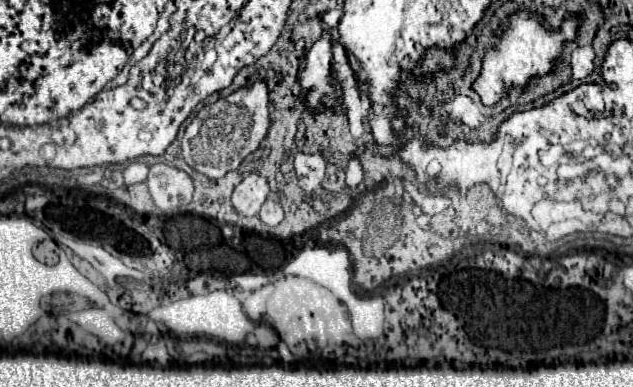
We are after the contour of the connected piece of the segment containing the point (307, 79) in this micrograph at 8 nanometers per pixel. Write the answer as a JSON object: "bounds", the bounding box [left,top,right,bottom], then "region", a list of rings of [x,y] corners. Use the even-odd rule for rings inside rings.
{"bounds":[300,34,336,112],"region":[[[326,34],[310,48],[300,68],[300,84],[302,88],[310,90],[306,94],[306,106],[310,112],[316,112],[316,108],[322,102],[326,106],[332,106],[336,100],[334,86],[330,84],[330,62],[332,62],[332,40]]]}

